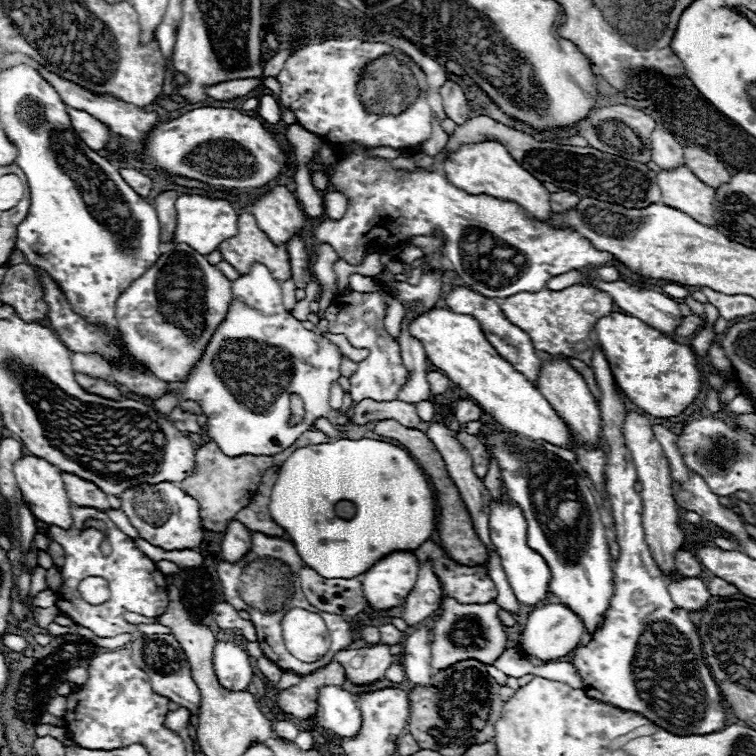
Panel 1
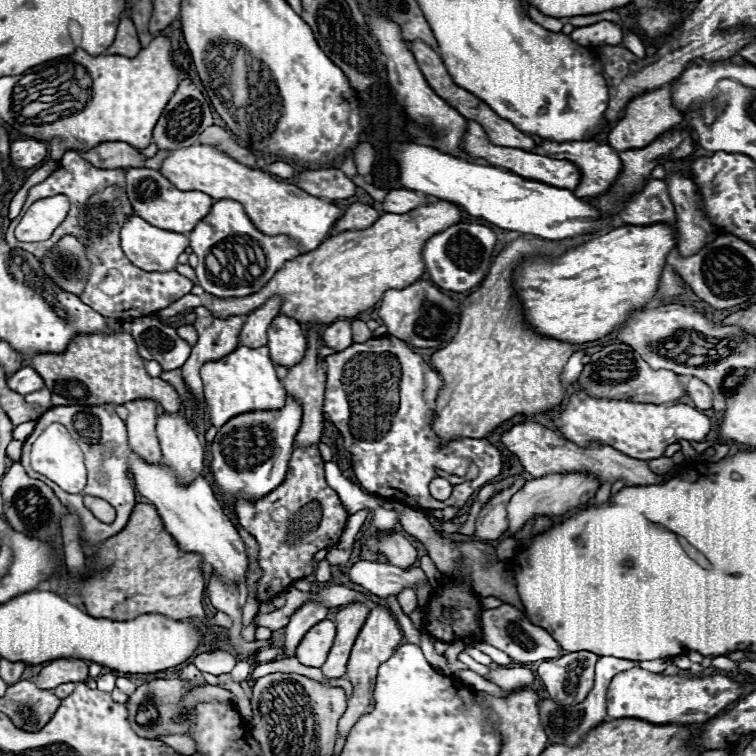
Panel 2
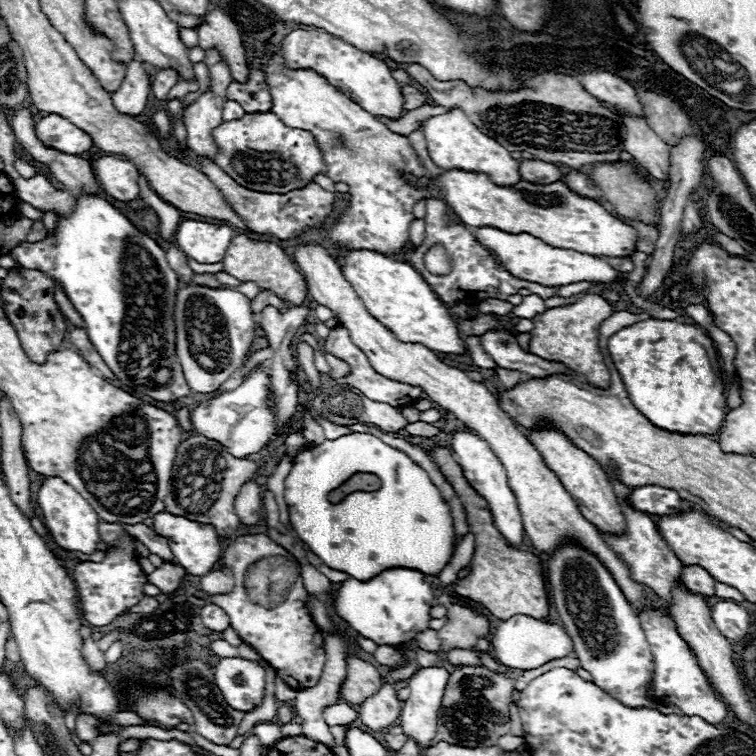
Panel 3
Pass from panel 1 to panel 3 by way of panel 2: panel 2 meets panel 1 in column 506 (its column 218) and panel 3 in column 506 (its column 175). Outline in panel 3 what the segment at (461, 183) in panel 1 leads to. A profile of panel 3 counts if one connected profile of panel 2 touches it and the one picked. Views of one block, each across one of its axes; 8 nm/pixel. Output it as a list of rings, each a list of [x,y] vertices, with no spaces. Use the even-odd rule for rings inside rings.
[[[450,108],[440,116],[428,118],[424,124],[424,138],[432,162],[444,170],[458,168],[468,172],[484,172],[498,186],[512,186],[520,180],[520,164],[494,138],[482,134],[460,108]]]

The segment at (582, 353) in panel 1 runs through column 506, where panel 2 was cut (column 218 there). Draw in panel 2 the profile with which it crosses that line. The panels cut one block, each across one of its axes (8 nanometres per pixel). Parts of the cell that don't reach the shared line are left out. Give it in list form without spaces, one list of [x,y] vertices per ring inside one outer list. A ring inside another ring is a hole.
[[[438,200],[420,206],[406,214],[384,214],[366,230],[348,230],[326,238],[314,252],[300,254],[280,268],[268,286],[256,294],[240,298],[212,298],[206,308],[216,318],[232,314],[246,316],[260,308],[268,298],[282,298],[280,314],[298,320],[300,324],[332,324],[340,318],[350,320],[360,312],[372,308],[386,290],[400,290],[418,282],[424,274],[422,248],[432,234],[446,230],[460,220],[460,208],[452,202]]]

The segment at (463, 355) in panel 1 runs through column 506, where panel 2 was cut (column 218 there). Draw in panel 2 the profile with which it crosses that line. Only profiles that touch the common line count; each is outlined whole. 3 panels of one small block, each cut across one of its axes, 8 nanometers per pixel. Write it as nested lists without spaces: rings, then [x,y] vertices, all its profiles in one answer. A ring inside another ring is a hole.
[[[240,346],[226,358],[204,364],[200,376],[204,380],[204,394],[206,394],[210,422],[216,428],[224,426],[224,422],[234,418],[236,414],[248,414],[256,410],[280,410],[286,404],[286,390],[276,378],[274,364],[268,356],[266,346],[256,350]]]

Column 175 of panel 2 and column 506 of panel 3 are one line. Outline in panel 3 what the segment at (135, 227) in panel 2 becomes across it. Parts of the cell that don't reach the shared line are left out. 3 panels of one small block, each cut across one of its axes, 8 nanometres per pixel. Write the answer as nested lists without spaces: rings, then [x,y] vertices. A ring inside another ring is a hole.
[[[482,226],[482,228],[476,228],[474,238],[484,248],[492,250],[512,276],[528,280],[528,282],[538,282],[542,286],[566,286],[566,284],[582,282],[582,280],[610,284],[618,276],[618,272],[608,262],[604,262],[600,258],[594,258],[590,254],[582,254],[576,250],[554,248],[554,246],[542,242],[540,238],[534,238],[532,234],[508,234],[508,232],[502,232],[498,228]]]

